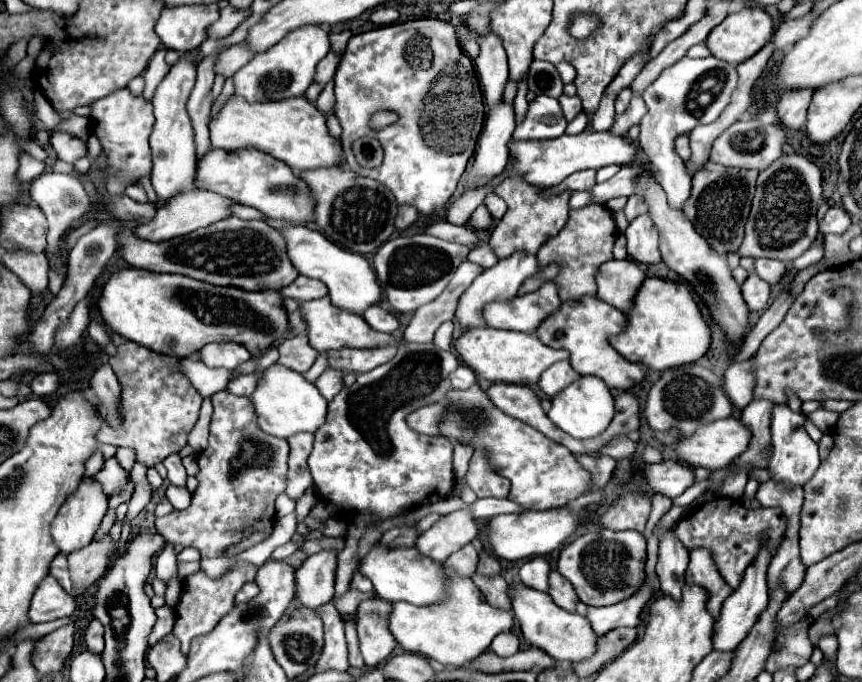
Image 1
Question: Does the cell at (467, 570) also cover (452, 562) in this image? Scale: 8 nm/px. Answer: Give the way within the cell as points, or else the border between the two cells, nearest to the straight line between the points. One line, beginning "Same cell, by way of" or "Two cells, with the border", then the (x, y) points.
Same cell, by way of (460, 564)

